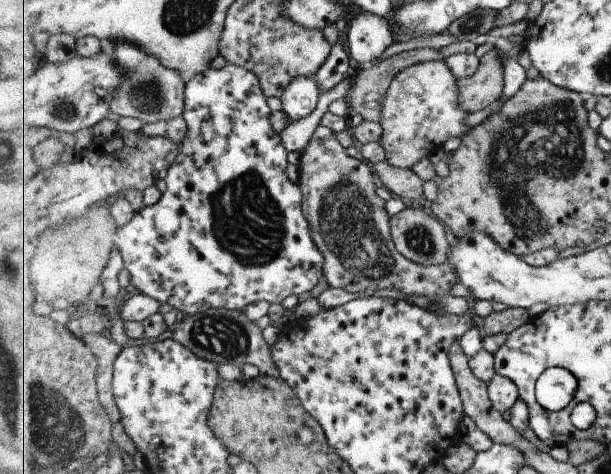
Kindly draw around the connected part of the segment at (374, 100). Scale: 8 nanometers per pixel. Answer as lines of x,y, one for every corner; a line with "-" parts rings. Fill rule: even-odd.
418,48
394,54
384,61
378,63
375,62
375,64
371,66
366,66
360,72
359,76
355,78
354,85
352,86
352,90
350,92
350,106
352,112
361,114
364,120
380,123
382,121
382,110
386,96
389,92
389,87
393,84
395,77
400,72
403,72
406,68
412,67
413,65
419,63
427,61
443,61
445,59
446,58
441,56
439,49

